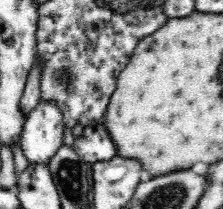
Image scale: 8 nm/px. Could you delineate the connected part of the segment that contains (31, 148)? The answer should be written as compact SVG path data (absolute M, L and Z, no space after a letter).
M40 100L25 118L20 148L34 164L49 164L63 146L65 124L55 100Z

